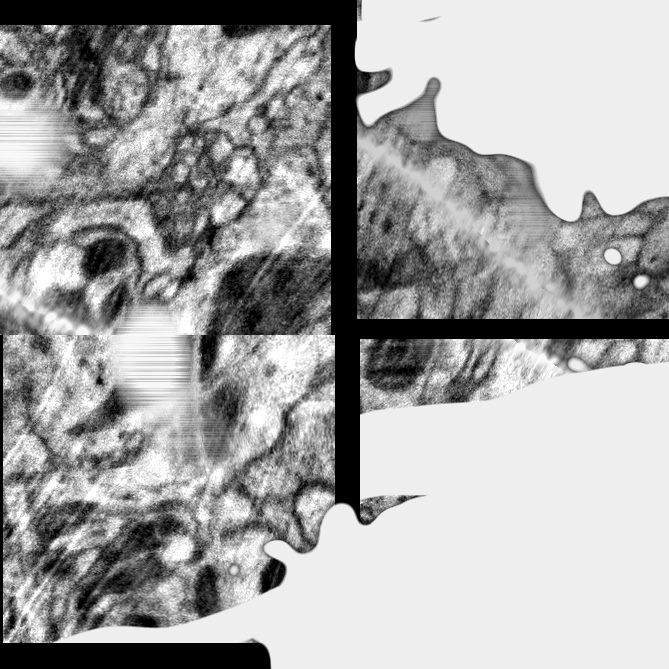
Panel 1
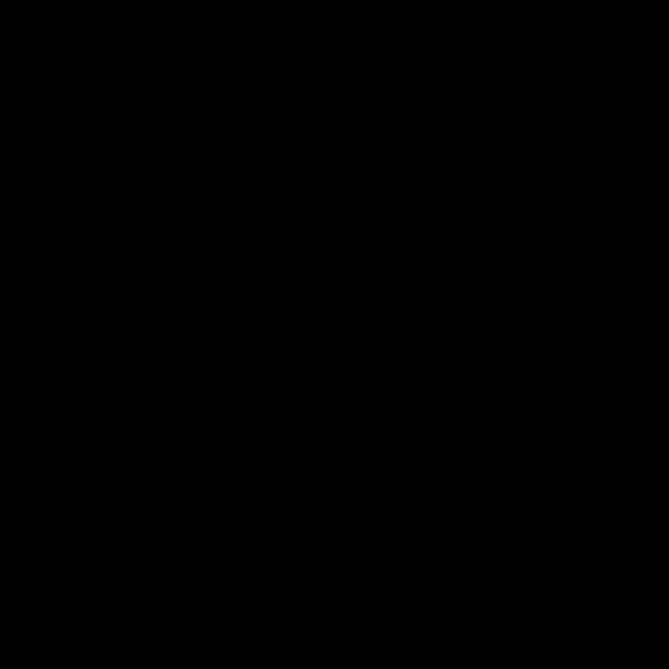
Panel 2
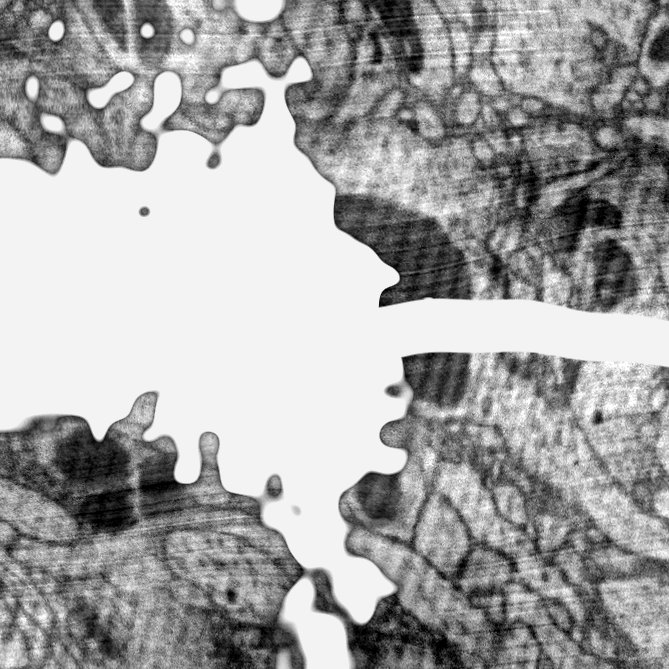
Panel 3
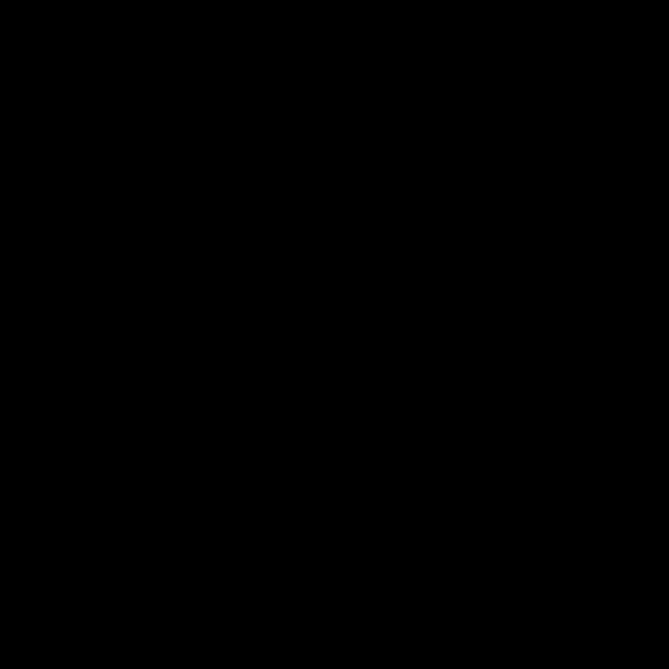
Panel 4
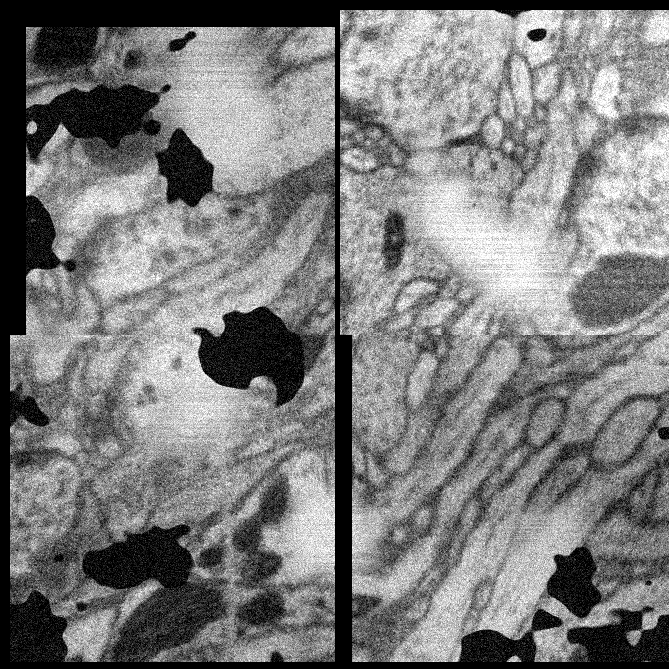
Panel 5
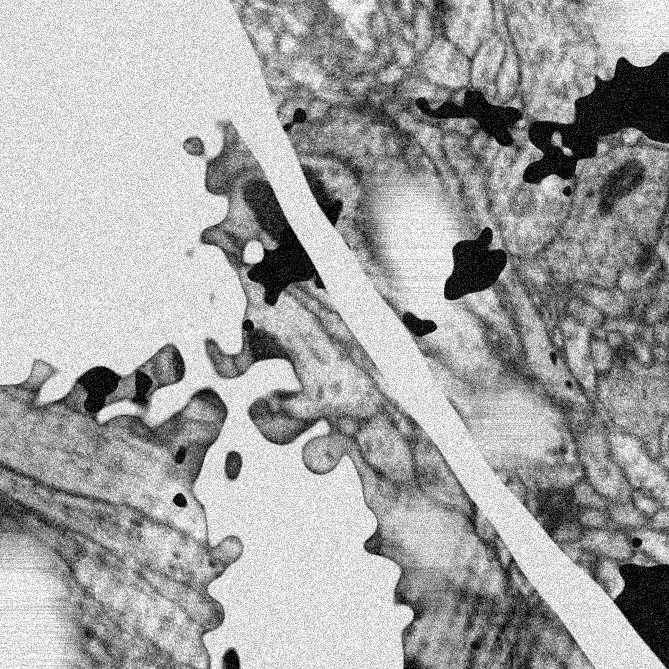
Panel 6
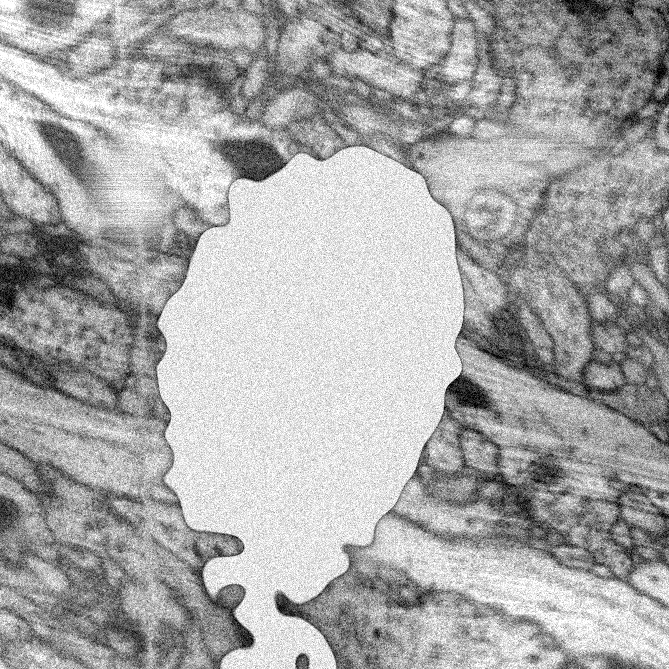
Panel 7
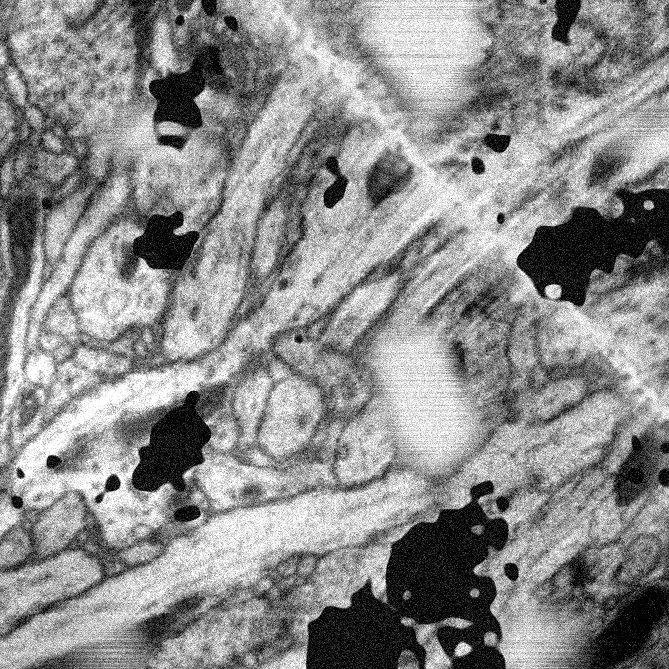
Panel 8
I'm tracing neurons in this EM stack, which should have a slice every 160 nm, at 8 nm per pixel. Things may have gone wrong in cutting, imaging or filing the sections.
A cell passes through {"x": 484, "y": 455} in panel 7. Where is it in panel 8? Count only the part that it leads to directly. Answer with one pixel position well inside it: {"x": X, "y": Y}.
{"x": 221, "y": 437}

